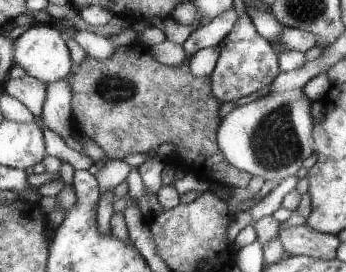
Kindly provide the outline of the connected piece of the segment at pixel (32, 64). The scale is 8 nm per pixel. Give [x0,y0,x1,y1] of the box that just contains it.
[16,23,72,85]

